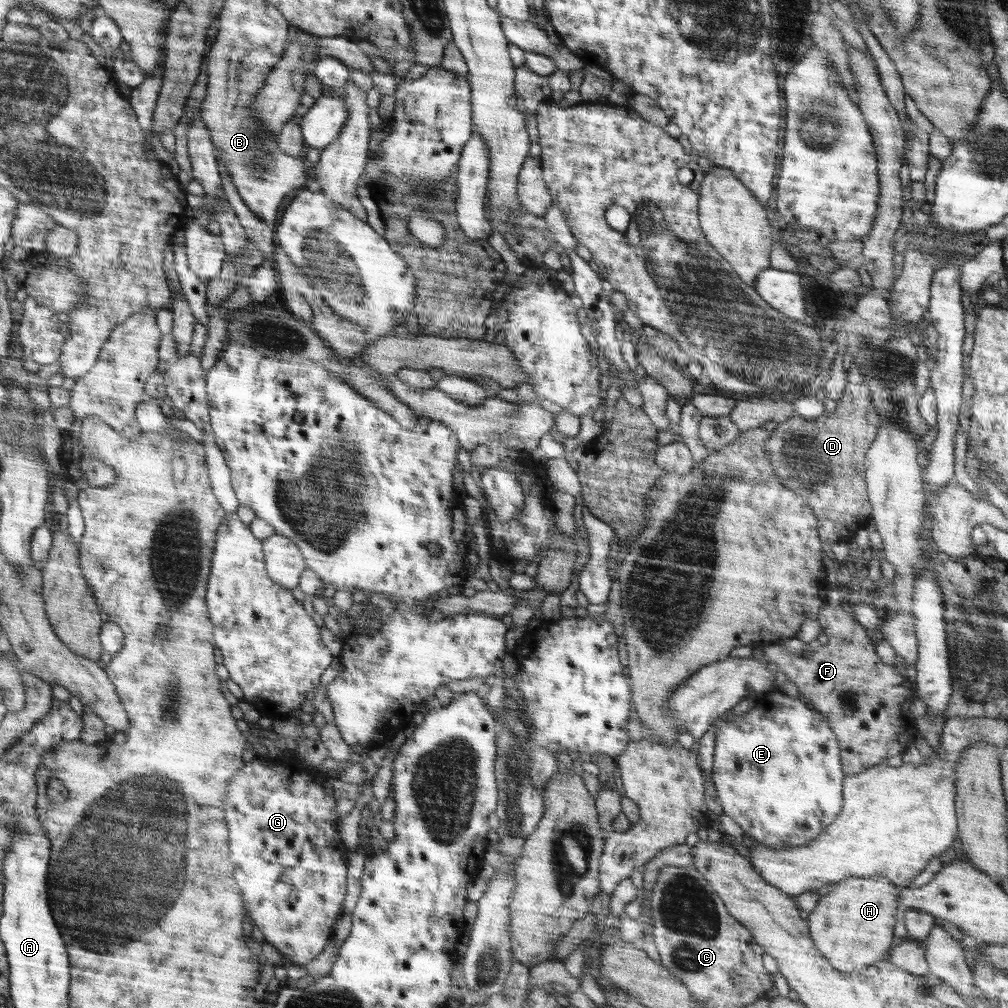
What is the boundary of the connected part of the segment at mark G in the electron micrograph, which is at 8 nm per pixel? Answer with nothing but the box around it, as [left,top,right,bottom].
[223,758,349,966]

